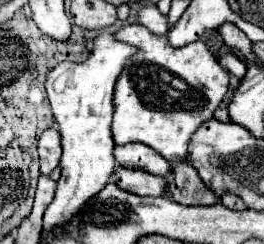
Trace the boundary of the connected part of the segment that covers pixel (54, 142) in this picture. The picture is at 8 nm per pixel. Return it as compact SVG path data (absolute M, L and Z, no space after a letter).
M45 131L39 139L39 171L41 175L49 175L61 161L61 137L59 131Z

